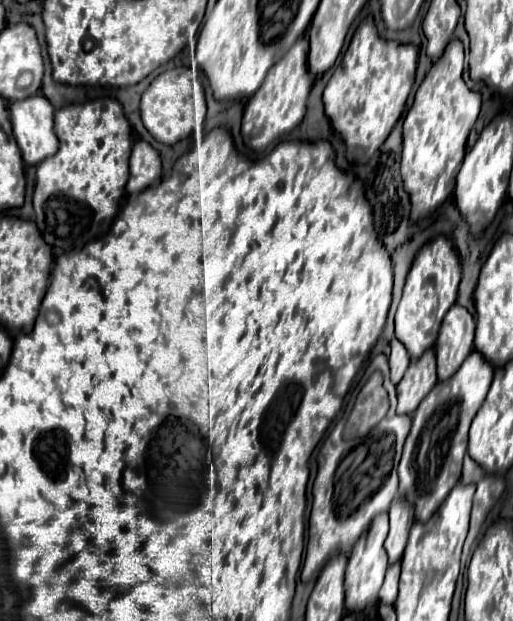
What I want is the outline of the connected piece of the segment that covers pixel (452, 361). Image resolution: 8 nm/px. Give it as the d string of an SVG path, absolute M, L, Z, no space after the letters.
M456 303L448 309L434 349L438 357L438 379L446 381L474 349L474 317L466 307Z

